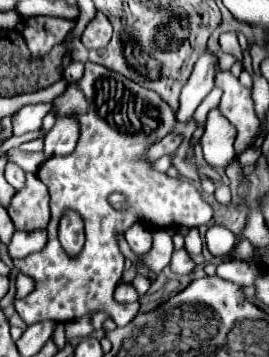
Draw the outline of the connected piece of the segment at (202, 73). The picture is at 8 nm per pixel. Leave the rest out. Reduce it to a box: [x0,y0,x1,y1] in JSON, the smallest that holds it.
[176,54,216,122]

